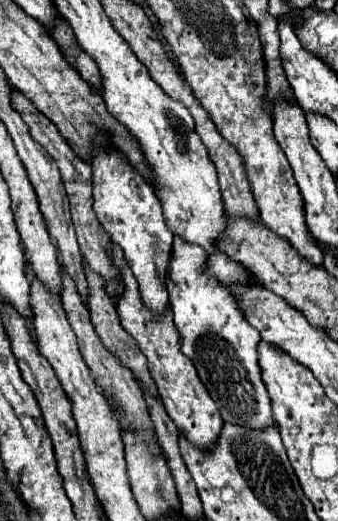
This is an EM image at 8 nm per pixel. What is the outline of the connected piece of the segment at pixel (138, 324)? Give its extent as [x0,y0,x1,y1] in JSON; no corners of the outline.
[110,245,224,449]

